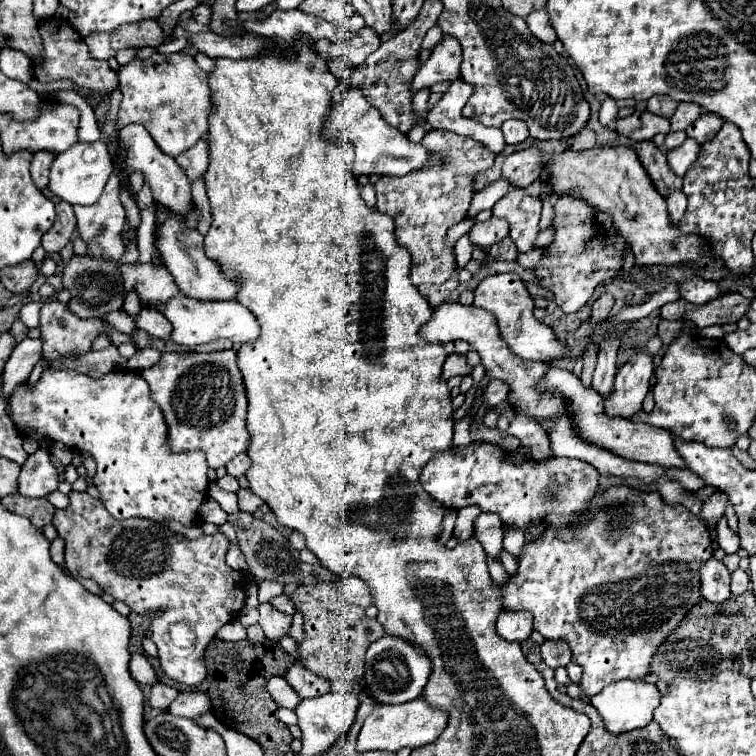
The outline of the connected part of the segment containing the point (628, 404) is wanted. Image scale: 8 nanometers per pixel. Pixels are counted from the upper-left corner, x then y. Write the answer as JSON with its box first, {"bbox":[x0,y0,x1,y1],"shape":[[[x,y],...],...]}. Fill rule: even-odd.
{"bbox":[605,350,653,418],"shape":[[[635,350],[635,356],[619,368],[613,392],[605,398],[605,414],[617,416],[617,418],[633,418],[637,412],[641,412],[645,394],[649,392],[649,378],[653,372],[651,356]]]}

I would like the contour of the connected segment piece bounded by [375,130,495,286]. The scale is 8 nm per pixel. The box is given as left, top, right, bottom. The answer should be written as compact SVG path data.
M429 130L421 142L427 148L451 148L451 154L433 152L423 168L399 178L379 178L375 184L377 210L395 220L395 236L413 256L411 282L415 286L443 284L457 270L453 248L445 246L447 230L467 216L475 176L491 168L495 160L495 154L491 154L481 142L447 130Z

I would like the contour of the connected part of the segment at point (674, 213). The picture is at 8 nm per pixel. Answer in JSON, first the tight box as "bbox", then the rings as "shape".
{"bbox":[667,190,687,224],"shape":[[[681,190],[671,192],[669,198],[667,198],[667,206],[669,206],[669,214],[671,214],[673,224],[677,224],[679,218],[683,216],[683,210],[687,208],[687,198],[685,198],[685,194],[683,194]]]}

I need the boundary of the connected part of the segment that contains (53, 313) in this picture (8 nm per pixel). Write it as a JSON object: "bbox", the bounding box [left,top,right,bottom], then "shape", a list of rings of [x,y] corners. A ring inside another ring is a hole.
{"bbox":[41,302,131,360],"shape":[[[45,302],[41,308],[41,340],[43,340],[43,358],[45,360],[53,360],[53,358],[67,358],[67,356],[81,356],[87,354],[91,350],[93,340],[99,334],[107,334],[111,343],[115,346],[123,344],[123,342],[131,342],[131,336],[123,334],[119,330],[115,330],[113,326],[109,326],[103,318],[79,318],[75,316],[65,304],[61,302]]]}

